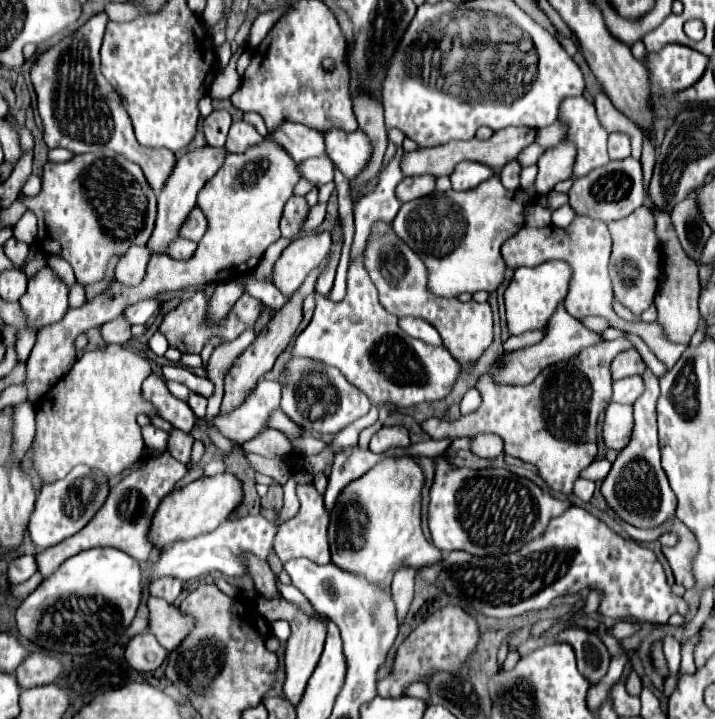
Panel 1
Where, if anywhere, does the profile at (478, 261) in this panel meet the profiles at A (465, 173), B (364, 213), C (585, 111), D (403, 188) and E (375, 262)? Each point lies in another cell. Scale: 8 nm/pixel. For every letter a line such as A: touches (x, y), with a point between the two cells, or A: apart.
A: touches (473, 187)
B: touches (396, 214)
C: touches (575, 155)
D: touches (419, 197)
E: touches (422, 261)

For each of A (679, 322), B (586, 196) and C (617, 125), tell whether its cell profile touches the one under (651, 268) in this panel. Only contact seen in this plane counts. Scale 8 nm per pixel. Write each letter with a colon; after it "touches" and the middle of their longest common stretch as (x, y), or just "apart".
A: touches (660, 250)
B: touches (627, 215)
C: apart

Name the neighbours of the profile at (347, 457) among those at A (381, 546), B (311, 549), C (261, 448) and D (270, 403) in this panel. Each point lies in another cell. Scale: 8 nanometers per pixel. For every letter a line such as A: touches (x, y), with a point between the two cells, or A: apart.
A: touches (353, 481)
B: touches (324, 503)
C: apart
D: apart

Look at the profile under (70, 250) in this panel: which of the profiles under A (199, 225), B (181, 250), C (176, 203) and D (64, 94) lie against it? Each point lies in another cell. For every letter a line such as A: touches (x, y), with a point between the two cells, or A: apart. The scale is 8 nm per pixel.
A: apart
B: apart
C: touches (155, 219)
D: touches (128, 159)

